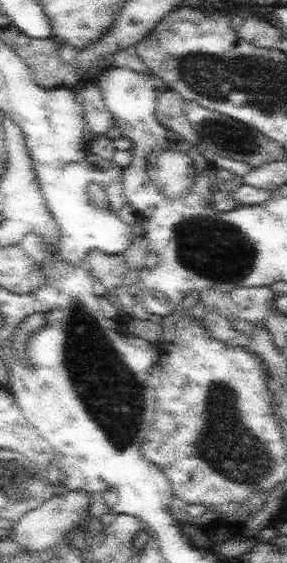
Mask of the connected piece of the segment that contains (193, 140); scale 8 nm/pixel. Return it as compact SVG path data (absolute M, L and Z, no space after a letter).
M168 89L158 97L157 120L163 127L183 136L190 144L202 146L200 135L185 114L185 100L179 92Z

